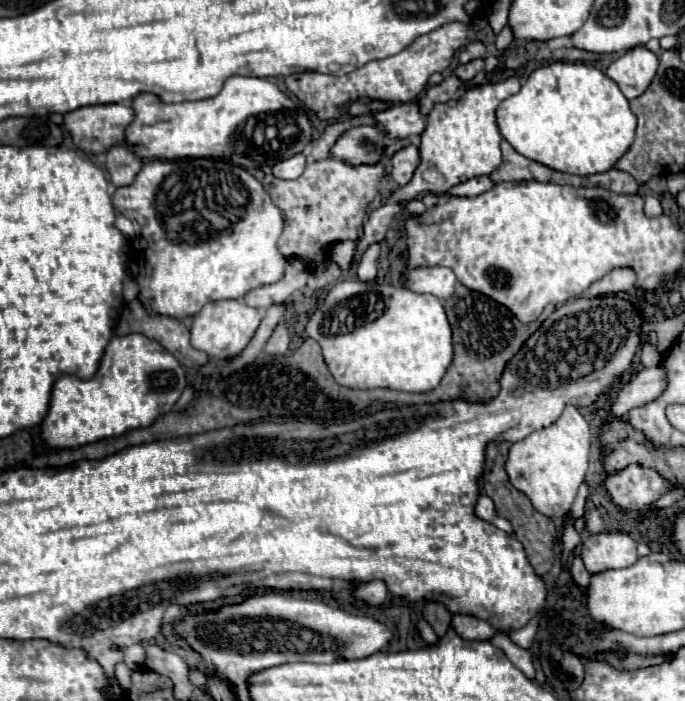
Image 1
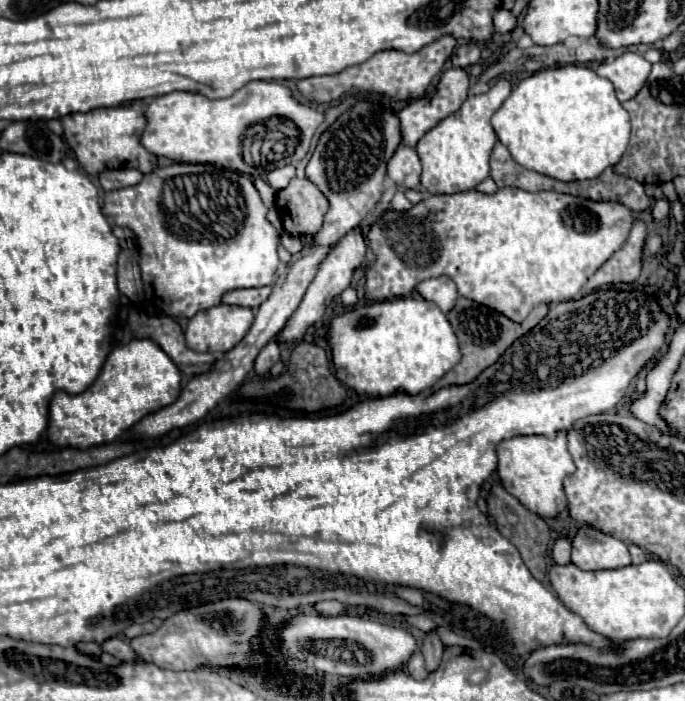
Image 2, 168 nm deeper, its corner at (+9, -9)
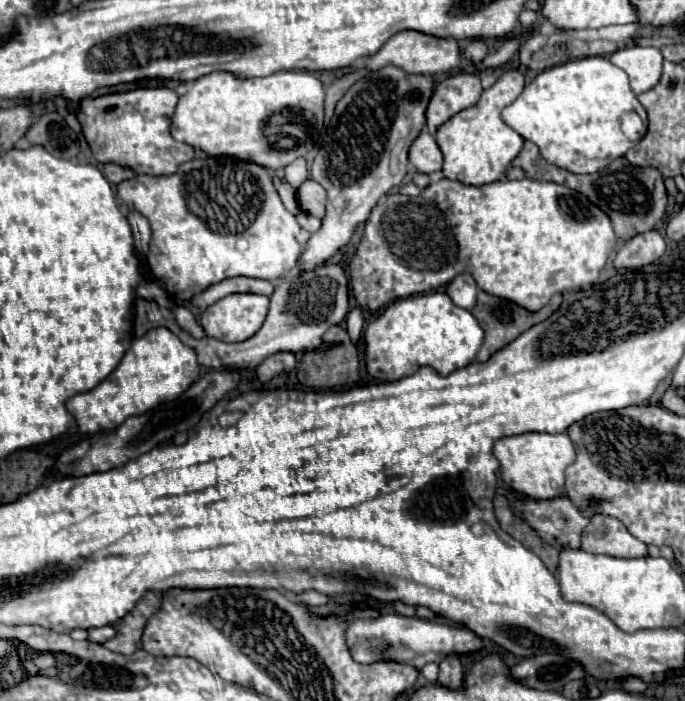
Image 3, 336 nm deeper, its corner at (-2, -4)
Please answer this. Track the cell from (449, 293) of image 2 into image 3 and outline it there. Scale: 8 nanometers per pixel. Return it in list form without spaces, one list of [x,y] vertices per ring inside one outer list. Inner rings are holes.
[[[461,273],[461,275],[457,275],[457,277],[447,285],[445,293],[451,297],[451,301],[453,301],[457,307],[471,309],[471,307],[475,305],[475,299],[477,299],[475,279],[473,279],[469,273]]]

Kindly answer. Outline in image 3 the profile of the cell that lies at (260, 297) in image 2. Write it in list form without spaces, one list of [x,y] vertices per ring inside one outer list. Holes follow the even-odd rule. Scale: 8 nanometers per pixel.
[[[233,277],[233,279],[225,279],[223,283],[217,283],[215,287],[209,287],[201,295],[195,295],[191,299],[191,303],[197,305],[199,309],[207,309],[215,301],[219,301],[219,299],[231,295],[231,293],[257,293],[257,295],[271,297],[273,291],[275,291],[275,287],[273,287],[271,281],[249,279],[249,277]]]

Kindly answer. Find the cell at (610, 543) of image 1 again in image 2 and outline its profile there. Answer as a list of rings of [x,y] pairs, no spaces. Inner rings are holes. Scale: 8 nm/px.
[[[586,526],[572,540],[572,562],[580,570],[612,570],[628,566],[632,558],[622,540]]]

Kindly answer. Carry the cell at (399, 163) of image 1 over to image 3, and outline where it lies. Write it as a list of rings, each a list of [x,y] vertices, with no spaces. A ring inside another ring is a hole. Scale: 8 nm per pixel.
[[[423,129],[419,133],[419,137],[413,141],[413,145],[409,149],[409,161],[419,173],[425,173],[425,175],[429,175],[433,171],[441,171],[443,157],[435,143],[435,137],[427,129]]]

